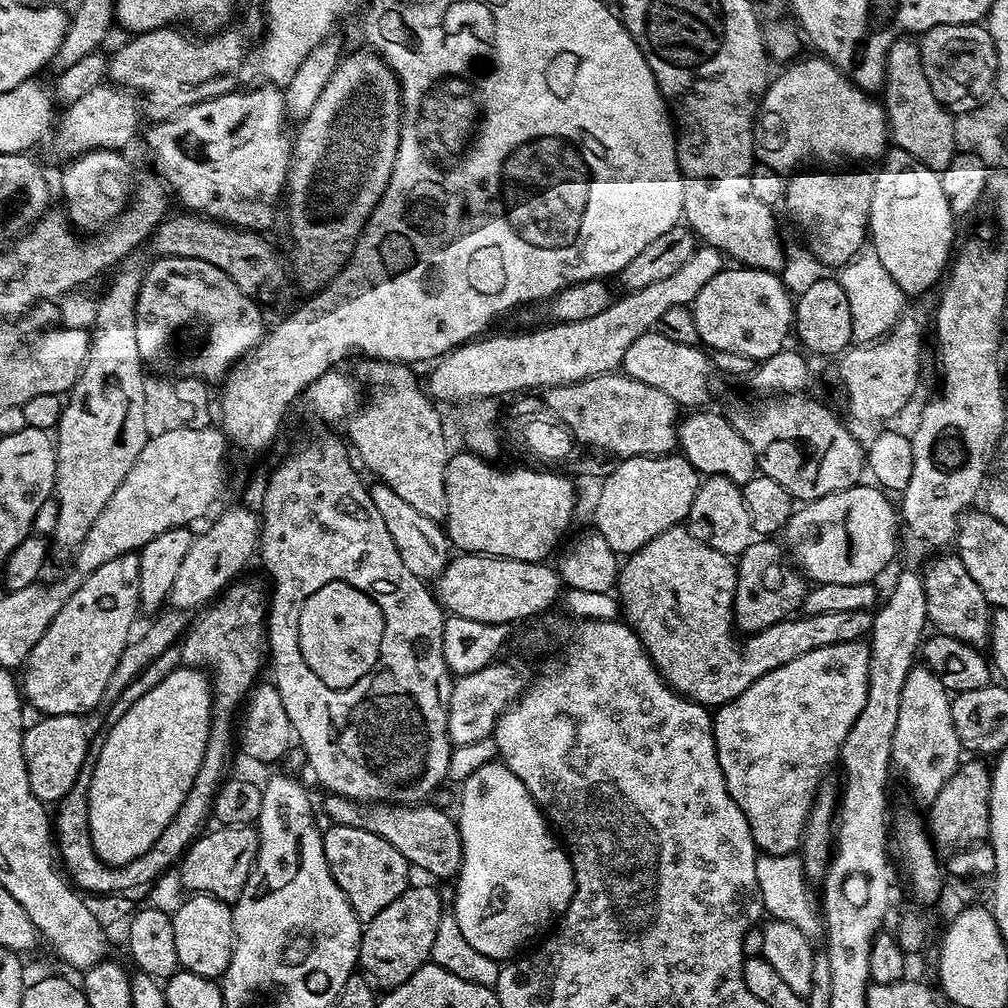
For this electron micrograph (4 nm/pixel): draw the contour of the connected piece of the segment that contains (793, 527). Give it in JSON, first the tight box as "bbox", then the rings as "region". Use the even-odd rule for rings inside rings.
{"bbox":[782,482,898,584],"region":[[[861,482],[841,492],[826,494],[826,498],[801,503],[782,533],[787,555],[816,584],[873,583],[875,576],[896,556],[898,508],[888,499],[885,489]]]}

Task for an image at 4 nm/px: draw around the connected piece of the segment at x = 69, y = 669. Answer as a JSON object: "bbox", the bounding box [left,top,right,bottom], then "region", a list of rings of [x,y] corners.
{"bbox":[22,552,141,714],"region":[[[134,552],[113,558],[106,566],[98,566],[78,586],[66,606],[58,610],[58,618],[50,622],[46,634],[38,638],[38,646],[34,646],[22,672],[22,692],[27,703],[31,707],[33,704],[40,714],[88,714],[91,708],[99,706],[100,699],[105,699],[107,684],[128,644],[130,624],[137,621],[141,611],[139,566],[139,555]]]}

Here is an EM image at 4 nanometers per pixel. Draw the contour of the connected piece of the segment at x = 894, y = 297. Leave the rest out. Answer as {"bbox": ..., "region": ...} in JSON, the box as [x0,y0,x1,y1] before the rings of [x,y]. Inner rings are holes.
{"bbox":[838,250,906,342],"region":[[[871,250],[861,252],[856,259],[839,269],[838,279],[850,302],[853,341],[871,342],[887,336],[904,313],[906,297],[898,282],[890,278],[886,266],[878,262],[878,254]]]}

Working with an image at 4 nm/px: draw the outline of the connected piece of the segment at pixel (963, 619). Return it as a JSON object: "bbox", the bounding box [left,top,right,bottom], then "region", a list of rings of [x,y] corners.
{"bbox":[923,554,993,645],"region":[[[948,554],[937,555],[940,557],[929,566],[928,572],[923,573],[928,623],[939,635],[958,638],[967,644],[983,645],[983,640],[985,643],[992,635],[993,609],[989,605],[986,594],[982,594],[982,586],[978,586],[978,582],[974,582],[974,578],[970,578],[970,570],[966,570],[966,566],[960,560],[959,555],[944,555]]]}

